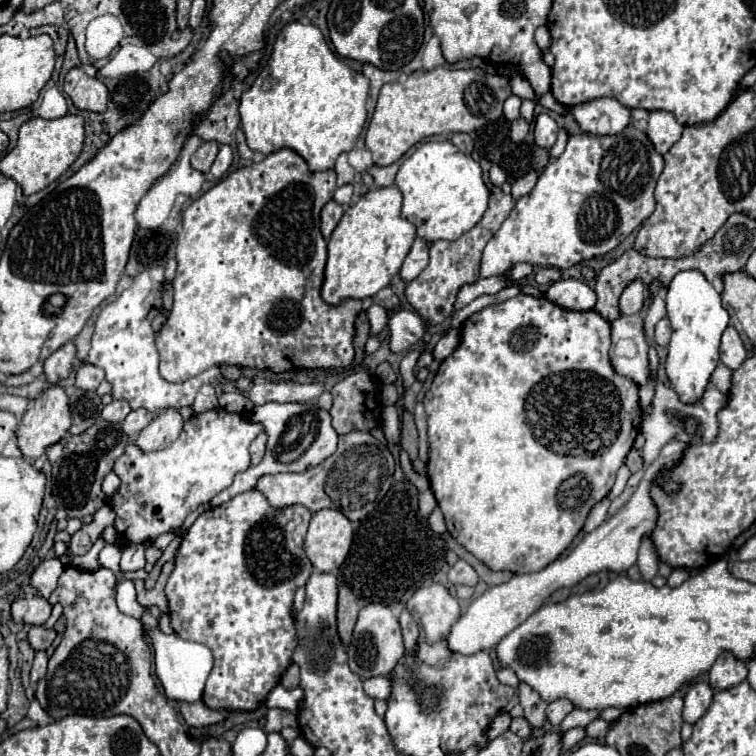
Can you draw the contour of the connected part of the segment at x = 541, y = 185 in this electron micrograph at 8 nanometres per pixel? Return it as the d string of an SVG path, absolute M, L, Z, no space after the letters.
M628 126L618 136L606 136L606 142L602 136L570 136L564 154L542 170L534 190L526 198L516 200L510 216L486 244L480 276L500 276L518 262L566 270L582 260L612 252L636 226L640 226L654 212L654 186L662 168L662 156L654 150L648 136L634 126Z

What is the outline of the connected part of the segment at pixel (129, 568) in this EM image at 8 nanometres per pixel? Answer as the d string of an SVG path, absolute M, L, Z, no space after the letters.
M144 544L127 546L122 550L120 559L120 568L122 572L136 572L142 570L146 564L144 558Z

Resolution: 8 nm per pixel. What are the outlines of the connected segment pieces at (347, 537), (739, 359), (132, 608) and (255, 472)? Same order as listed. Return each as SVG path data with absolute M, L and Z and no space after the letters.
M320 510L312 514L304 552L316 570L334 572L346 560L352 536L352 524L340 510Z
M728 326L722 336L722 344L720 344L720 362L724 366L728 366L730 370L738 370L744 364L746 356L748 356L748 352L746 352L736 328Z
M124 580L124 582L120 584L120 592L116 592L116 602L118 602L118 608L120 608L124 614L142 618L144 608L136 602L136 590L134 590L134 582L132 582L132 580Z
M222 394L220 396L220 408L228 410L228 412L236 412L236 414L244 414L248 416L252 422L258 422L264 426L264 432L268 436L268 444L266 444L266 454L262 458L260 464L248 468L246 472L238 474L232 482L230 488L222 490L218 496L214 496L210 500L210 506L220 506L224 502L228 502L230 498L234 498L236 494L248 492L256 486L258 478L264 474L278 474L278 472L304 472L316 464L320 464L322 460L326 460L328 456L332 456L336 452L336 442L338 442L338 434L334 432L332 424L330 424L330 414L314 404L278 404L278 402L268 402L262 406L254 406L244 394Z

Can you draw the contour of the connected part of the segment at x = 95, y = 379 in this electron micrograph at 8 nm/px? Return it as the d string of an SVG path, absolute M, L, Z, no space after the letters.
M84 362L76 372L76 386L82 390L96 390L102 380L104 380L104 370L88 362Z

